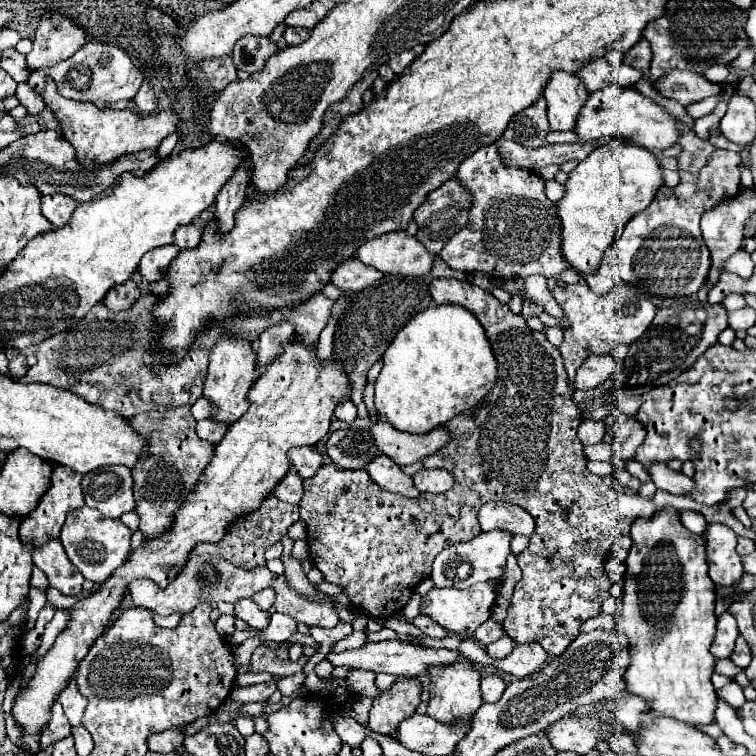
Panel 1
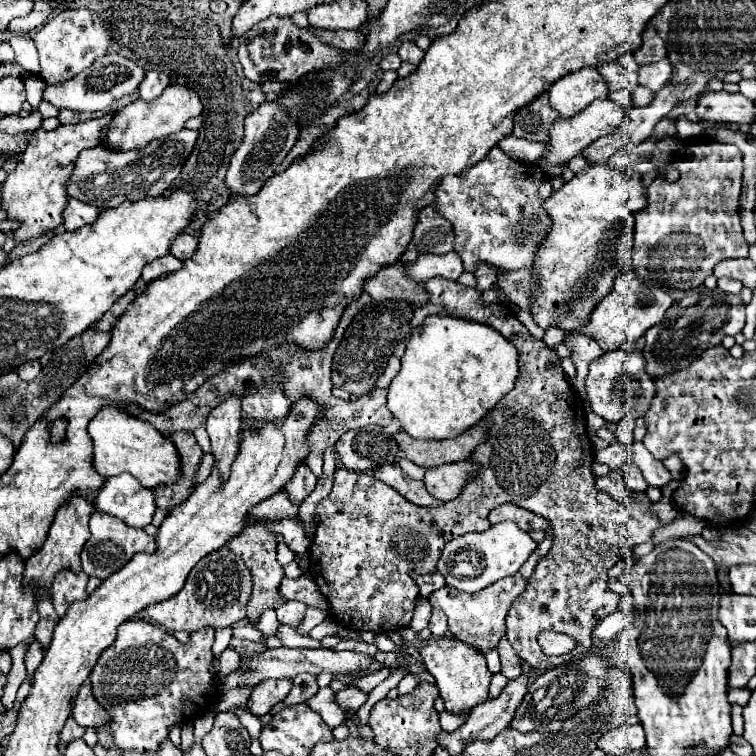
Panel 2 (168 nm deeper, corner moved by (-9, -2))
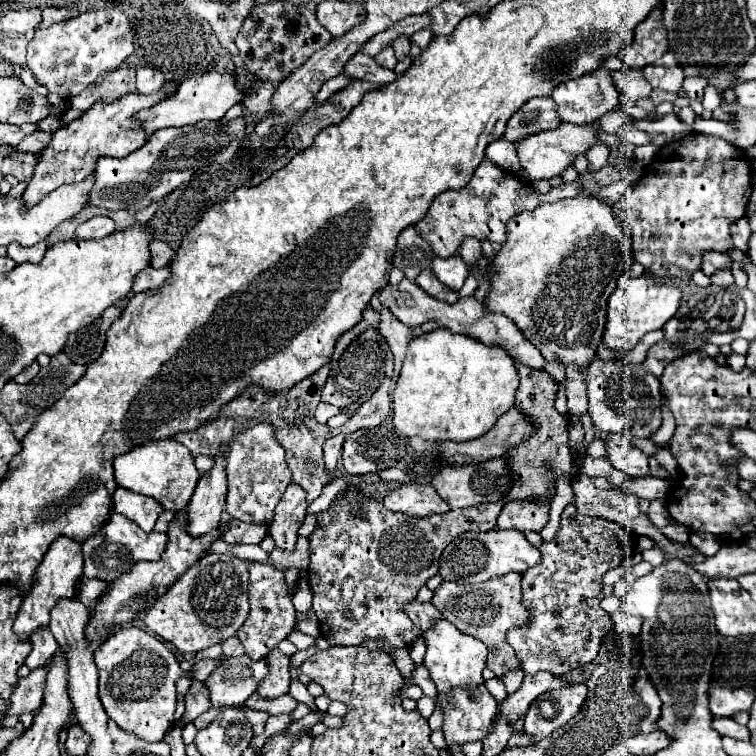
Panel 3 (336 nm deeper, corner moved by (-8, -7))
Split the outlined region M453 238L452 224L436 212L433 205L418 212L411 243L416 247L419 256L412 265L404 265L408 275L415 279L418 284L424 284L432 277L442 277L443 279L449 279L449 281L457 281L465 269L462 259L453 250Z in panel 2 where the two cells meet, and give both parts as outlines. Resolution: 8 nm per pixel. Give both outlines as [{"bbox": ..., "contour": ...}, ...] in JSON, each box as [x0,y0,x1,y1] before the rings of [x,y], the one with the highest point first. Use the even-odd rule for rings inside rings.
[{"bbox":[411,205,453,255],"contour":[[[433,205],[418,212],[411,243],[419,255],[445,255],[453,251],[452,224],[435,211]]]},{"bbox":[404,251,464,284],"contour":[[[449,251],[445,255],[424,254],[419,255],[412,264],[404,265],[408,275],[418,284],[424,284],[432,277],[442,277],[449,281],[457,281],[462,275],[464,264],[456,251]]]}]

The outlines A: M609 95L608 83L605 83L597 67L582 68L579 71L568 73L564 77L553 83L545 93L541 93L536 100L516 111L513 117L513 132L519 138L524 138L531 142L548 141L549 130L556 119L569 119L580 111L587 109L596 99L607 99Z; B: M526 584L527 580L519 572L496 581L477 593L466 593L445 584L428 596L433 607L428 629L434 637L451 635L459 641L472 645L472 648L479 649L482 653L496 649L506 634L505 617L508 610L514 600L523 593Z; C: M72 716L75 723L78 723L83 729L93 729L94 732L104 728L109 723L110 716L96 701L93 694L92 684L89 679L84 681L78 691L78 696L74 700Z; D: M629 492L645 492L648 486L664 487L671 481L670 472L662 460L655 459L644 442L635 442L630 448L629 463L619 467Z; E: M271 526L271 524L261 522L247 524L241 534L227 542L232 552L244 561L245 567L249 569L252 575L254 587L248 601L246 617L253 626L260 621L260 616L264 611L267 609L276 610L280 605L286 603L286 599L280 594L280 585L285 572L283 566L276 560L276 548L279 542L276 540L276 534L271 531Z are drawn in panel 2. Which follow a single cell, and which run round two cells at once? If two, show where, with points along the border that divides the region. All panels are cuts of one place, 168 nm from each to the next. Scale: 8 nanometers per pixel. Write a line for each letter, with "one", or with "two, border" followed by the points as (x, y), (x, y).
A: two, border (547, 91), (548, 101), (560, 117)
B: two, border (433, 608), (443, 612), (450, 634)
C: one
D: two, border (629, 462), (633, 463), (649, 485)
E: one

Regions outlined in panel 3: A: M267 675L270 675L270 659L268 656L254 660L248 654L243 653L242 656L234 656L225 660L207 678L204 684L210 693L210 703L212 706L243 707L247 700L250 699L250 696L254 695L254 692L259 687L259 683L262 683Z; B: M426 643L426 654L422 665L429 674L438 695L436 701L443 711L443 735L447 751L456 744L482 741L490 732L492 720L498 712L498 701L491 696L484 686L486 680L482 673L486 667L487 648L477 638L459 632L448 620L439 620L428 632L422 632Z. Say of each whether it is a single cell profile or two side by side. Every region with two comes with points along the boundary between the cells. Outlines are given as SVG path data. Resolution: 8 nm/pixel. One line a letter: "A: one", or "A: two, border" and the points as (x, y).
A: one
B: two, border (483, 685), (481, 684), (473, 690), (458, 688), (448, 694), (438, 695)

